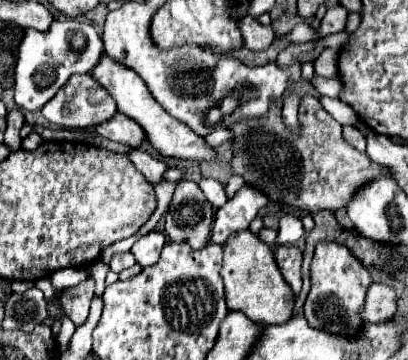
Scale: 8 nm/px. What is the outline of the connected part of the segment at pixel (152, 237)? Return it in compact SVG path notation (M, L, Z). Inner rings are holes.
M150 231L146 233L144 237L140 237L134 247L132 247L132 253L136 257L136 261L142 265L142 267L148 267L148 265L154 265L160 257L160 251L164 247L164 233L160 231Z

